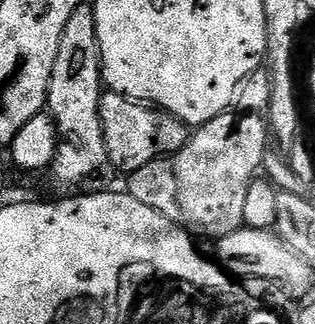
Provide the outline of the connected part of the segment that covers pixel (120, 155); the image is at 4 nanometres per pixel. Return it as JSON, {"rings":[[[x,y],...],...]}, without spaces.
{"rings":[[[102,91],[99,102],[99,118],[103,126],[103,142],[107,146],[109,161],[118,173],[128,174],[143,170],[152,160],[172,156],[189,141],[190,125],[175,118],[170,112],[163,112],[156,106],[128,100],[117,92]]]}

